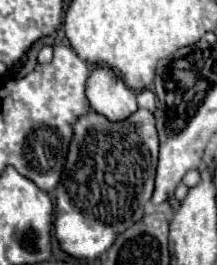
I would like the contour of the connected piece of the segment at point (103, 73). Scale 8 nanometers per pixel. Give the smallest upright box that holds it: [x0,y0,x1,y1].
[87,65,137,121]

